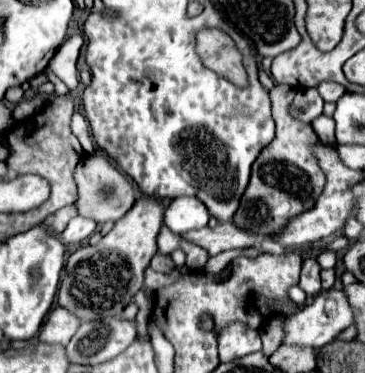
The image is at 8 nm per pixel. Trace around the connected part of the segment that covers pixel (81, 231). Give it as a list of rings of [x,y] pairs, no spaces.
[[[74,217],[68,227],[64,229],[64,233],[60,235],[64,245],[80,245],[84,241],[90,239],[90,235],[96,231],[96,223],[84,217]]]

